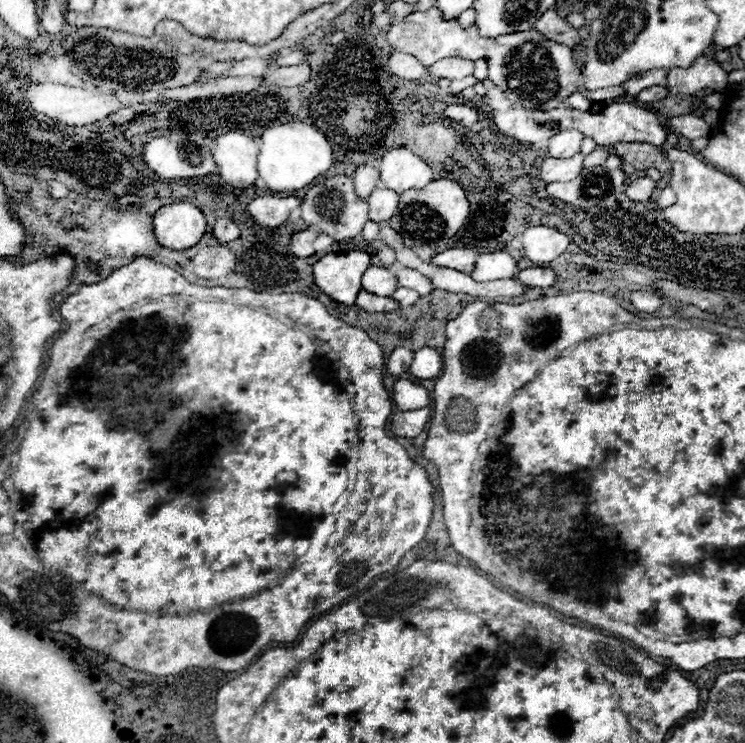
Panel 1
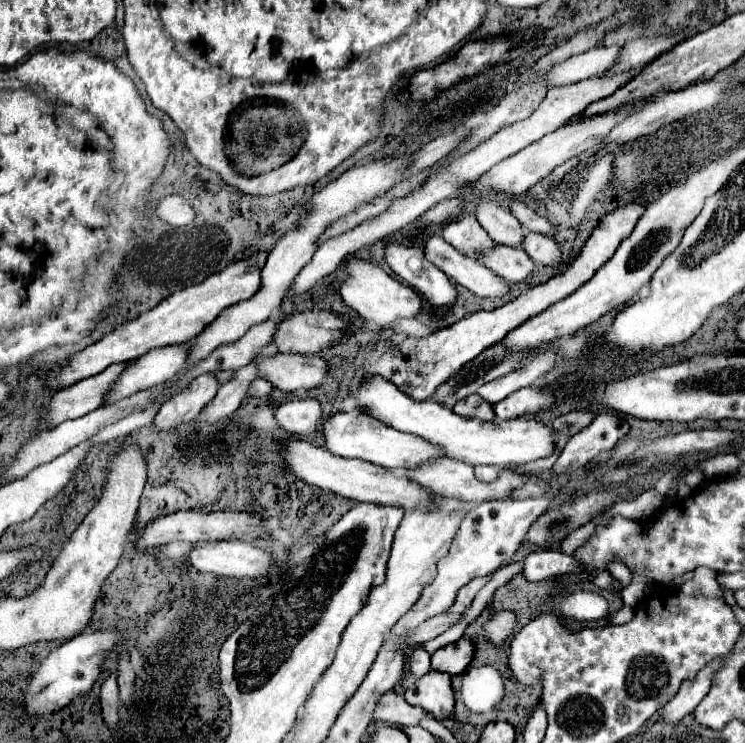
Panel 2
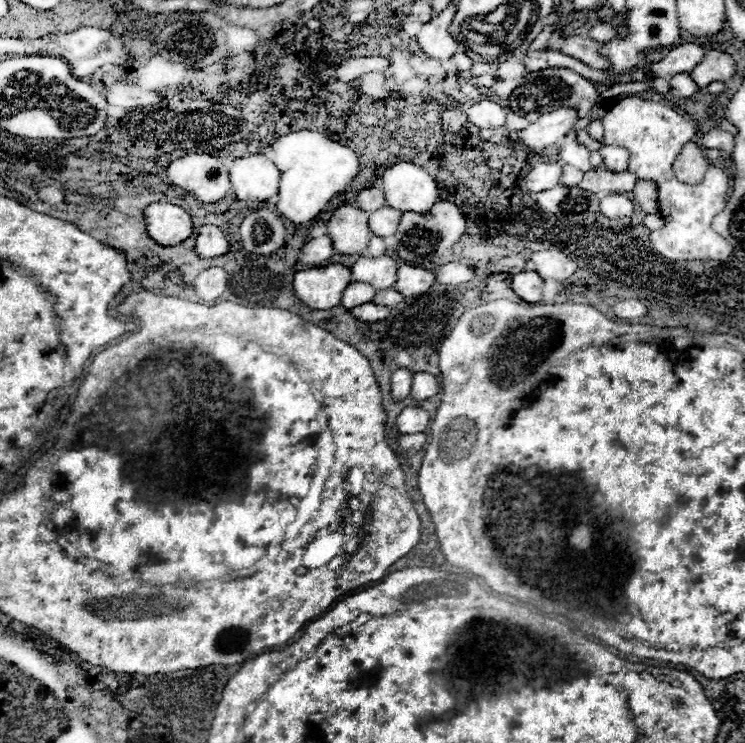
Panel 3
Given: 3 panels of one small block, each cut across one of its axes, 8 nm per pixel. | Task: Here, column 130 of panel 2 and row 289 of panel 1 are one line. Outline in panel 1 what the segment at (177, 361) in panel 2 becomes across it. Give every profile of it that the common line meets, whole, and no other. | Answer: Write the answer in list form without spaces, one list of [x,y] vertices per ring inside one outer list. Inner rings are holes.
[[[370,266],[364,276],[362,276],[362,288],[366,292],[372,292],[376,296],[390,296],[394,292],[394,288],[398,286],[396,276],[392,270],[388,268],[380,268],[380,266]]]

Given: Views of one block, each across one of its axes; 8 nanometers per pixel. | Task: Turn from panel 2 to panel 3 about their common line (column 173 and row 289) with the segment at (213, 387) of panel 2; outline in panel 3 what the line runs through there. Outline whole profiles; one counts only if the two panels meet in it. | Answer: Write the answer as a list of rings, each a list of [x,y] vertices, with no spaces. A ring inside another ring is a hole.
[[[402,264],[398,268],[398,280],[396,280],[394,288],[398,288],[398,292],[402,292],[404,296],[418,296],[418,294],[426,292],[434,282],[436,282],[434,270]]]

